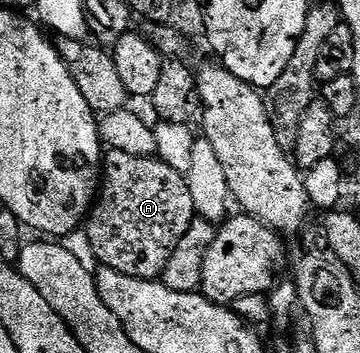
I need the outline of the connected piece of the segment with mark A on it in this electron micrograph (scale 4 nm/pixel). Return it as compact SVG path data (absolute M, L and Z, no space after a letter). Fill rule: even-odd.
M108 150L102 156L102 179L98 184L98 195L86 217L86 231L90 238L90 246L94 246L94 254L97 261L103 267L112 268L118 274L126 274L130 278L142 278L143 280L155 280L163 277L166 270L166 262L170 262L170 254L174 254L174 248L182 239L182 234L190 230L192 221L197 219L194 198L190 198L190 186L186 186L186 175L183 172L174 170L174 166L166 166L166 162L156 156L135 156L126 154L122 150Z

